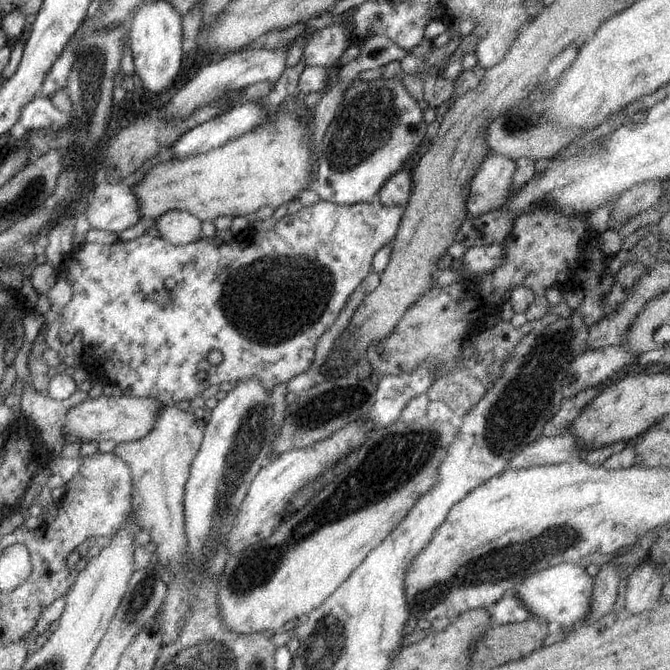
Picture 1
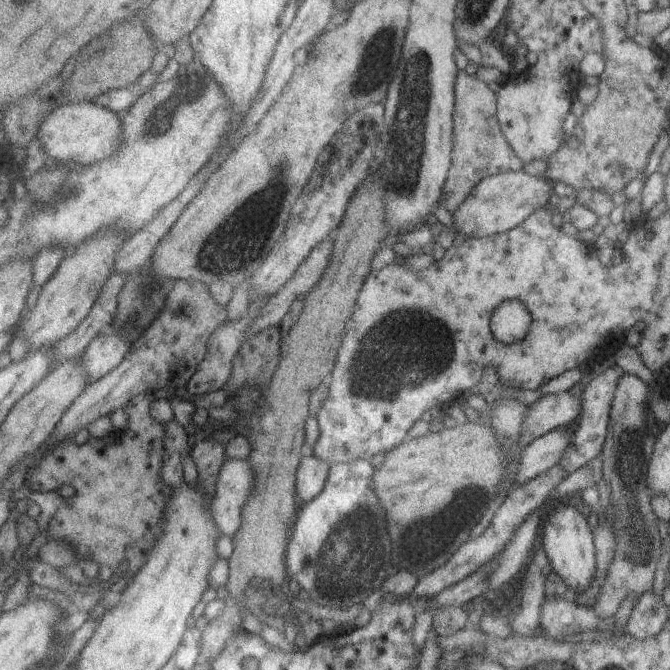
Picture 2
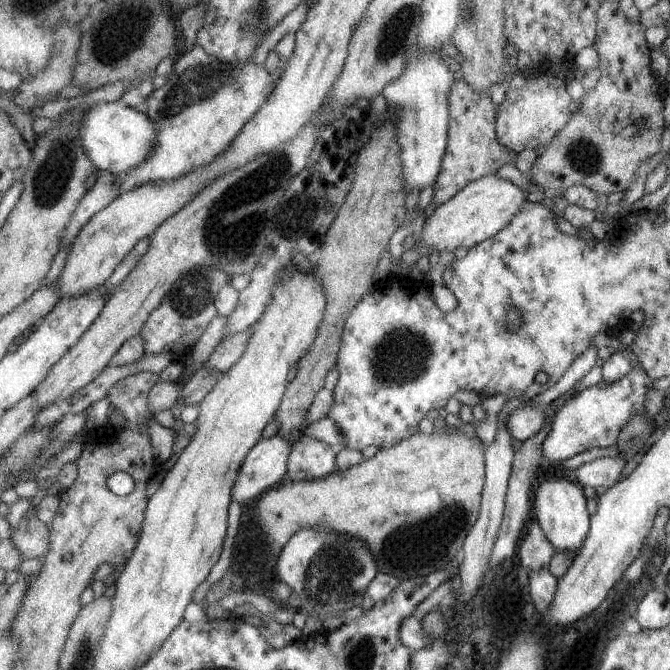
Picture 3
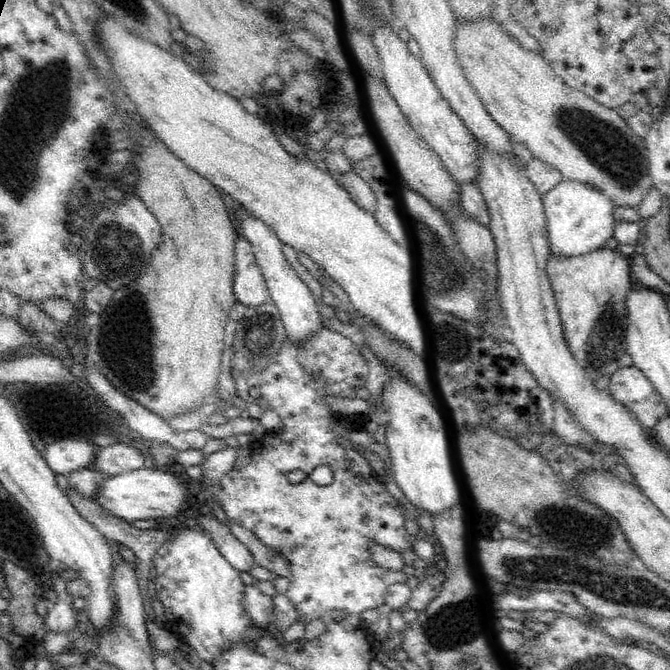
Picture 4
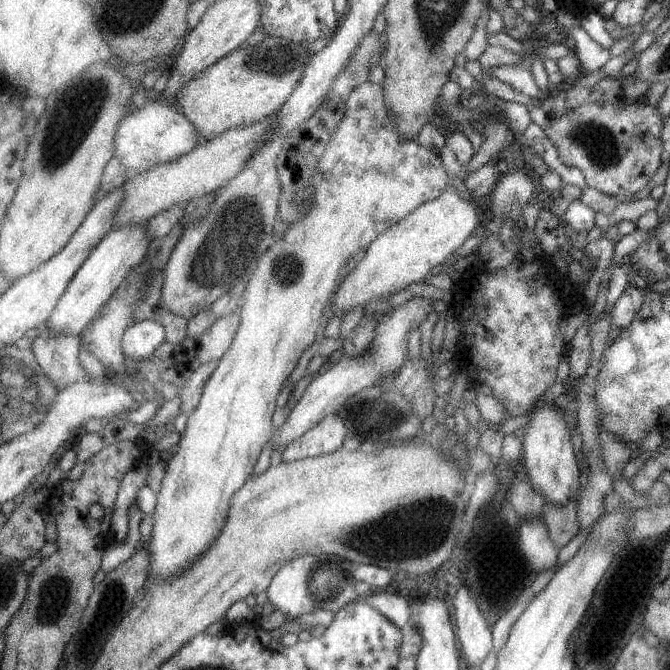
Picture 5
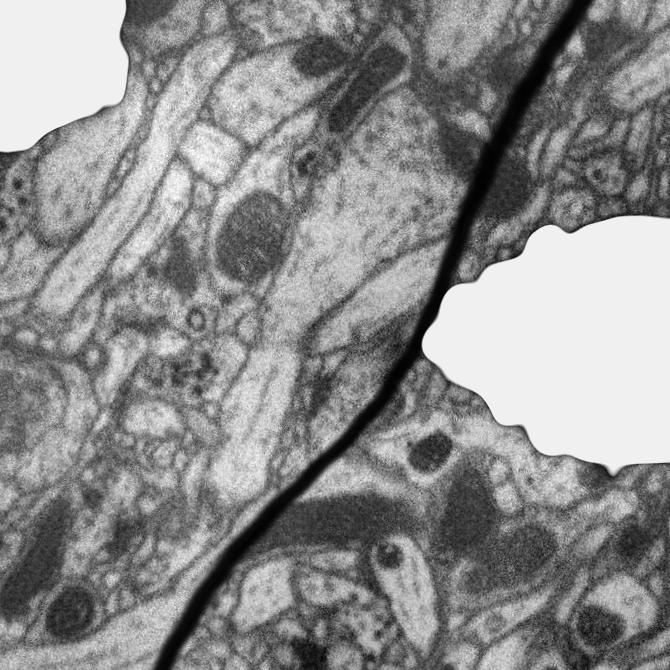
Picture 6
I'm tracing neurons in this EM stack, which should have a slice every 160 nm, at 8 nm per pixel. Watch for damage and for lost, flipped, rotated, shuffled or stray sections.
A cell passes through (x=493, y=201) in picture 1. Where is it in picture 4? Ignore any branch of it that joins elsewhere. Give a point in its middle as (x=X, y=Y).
(x=293, y=303)

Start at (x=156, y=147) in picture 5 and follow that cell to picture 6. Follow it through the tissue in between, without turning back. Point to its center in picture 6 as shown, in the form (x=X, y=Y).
(x=214, y=154)

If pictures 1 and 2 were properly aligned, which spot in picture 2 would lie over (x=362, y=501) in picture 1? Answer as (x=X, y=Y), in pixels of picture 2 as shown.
(x=270, y=180)

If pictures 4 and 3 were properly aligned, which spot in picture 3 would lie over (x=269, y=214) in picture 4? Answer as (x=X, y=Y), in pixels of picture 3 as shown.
(x=247, y=445)

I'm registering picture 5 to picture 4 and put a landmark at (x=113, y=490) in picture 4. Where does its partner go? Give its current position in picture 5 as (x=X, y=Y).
(x=555, y=503)

